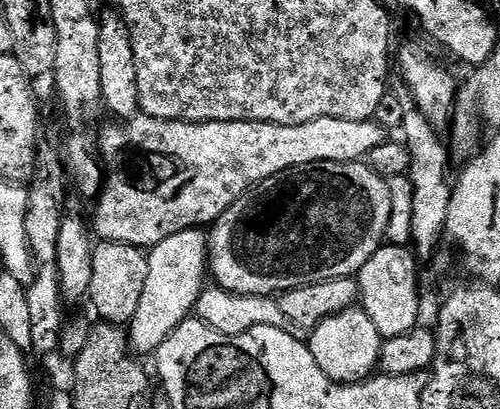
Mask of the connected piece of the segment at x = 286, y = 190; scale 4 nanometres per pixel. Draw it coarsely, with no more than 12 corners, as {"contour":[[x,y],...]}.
{"contour":[[291,167],[208,230],[216,288],[272,298],[353,277],[390,182]]}

